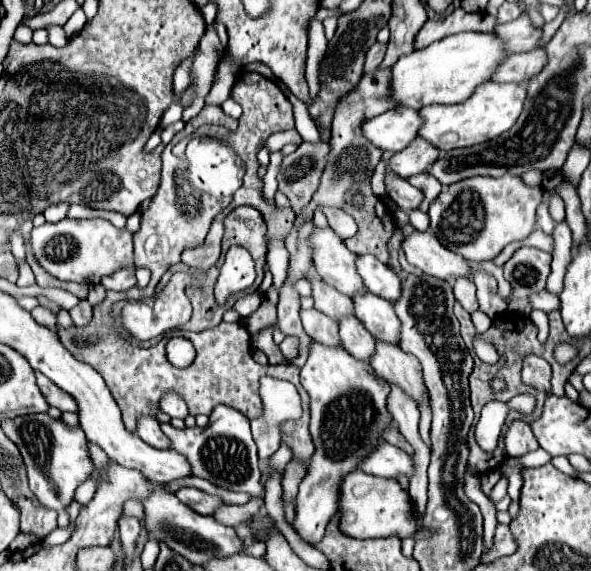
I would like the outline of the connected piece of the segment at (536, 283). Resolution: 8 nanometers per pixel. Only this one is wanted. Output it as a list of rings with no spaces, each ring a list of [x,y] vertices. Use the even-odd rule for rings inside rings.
[[[519,248],[509,262],[505,262],[505,280],[513,288],[513,300],[509,302],[509,310],[529,314],[531,306],[527,304],[527,296],[545,288],[545,280],[549,276],[551,254],[539,248]]]

